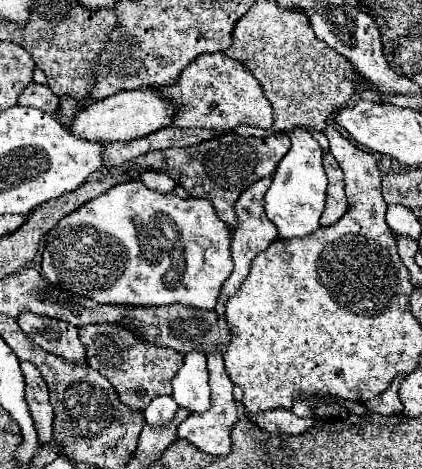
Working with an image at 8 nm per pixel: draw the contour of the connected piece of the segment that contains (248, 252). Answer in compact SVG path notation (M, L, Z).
M267 176L267 178L261 178L259 182L251 184L251 186L241 194L241 198L239 198L237 204L235 204L235 212L237 212L237 218L239 218L239 228L233 230L233 240L231 240L231 252L233 252L235 270L233 270L233 274L227 278L227 282L223 284L219 302L217 302L217 306L215 306L215 310L217 310L219 316L223 316L223 308L225 308L227 296L235 294L235 290L239 288L239 284L247 278L251 260L253 260L259 252L263 252L263 250L277 238L277 228L267 220L267 216L265 216L265 212L263 212L263 196L265 196L269 184L271 184L271 178L269 178L269 176Z

